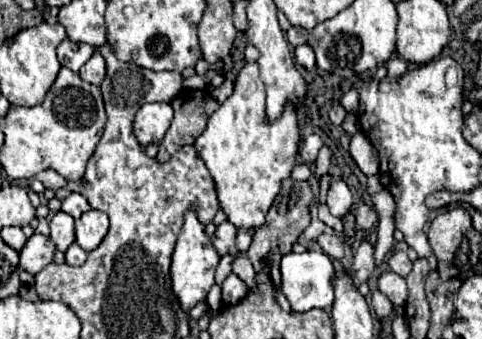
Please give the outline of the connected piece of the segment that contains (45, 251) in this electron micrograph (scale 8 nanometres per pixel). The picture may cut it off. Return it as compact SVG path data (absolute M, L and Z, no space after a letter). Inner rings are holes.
M35 233L19 253L21 267L25 271L29 271L31 275L35 275L37 271L41 271L43 267L47 267L53 261L53 253L55 253L55 245L51 243L51 239L47 235Z

